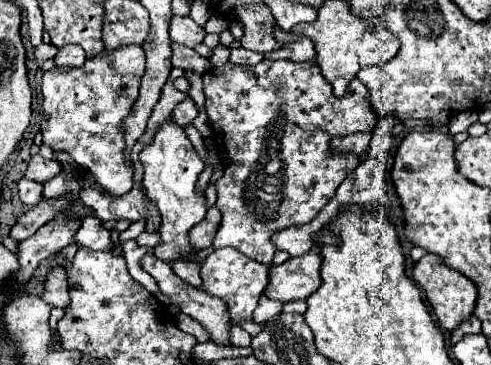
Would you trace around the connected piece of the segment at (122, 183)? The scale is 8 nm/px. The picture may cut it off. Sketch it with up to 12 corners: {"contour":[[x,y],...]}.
{"contour":[[140,45],[42,77],[44,145],[110,193],[132,189],[122,119]]}

